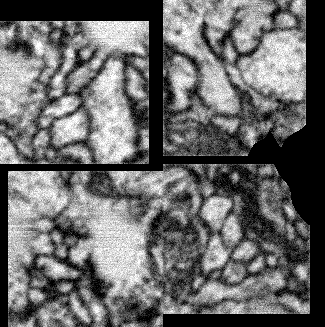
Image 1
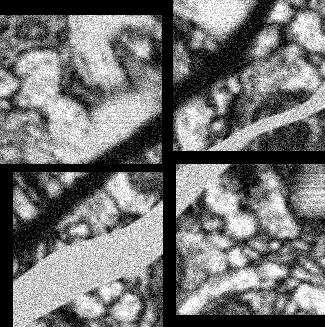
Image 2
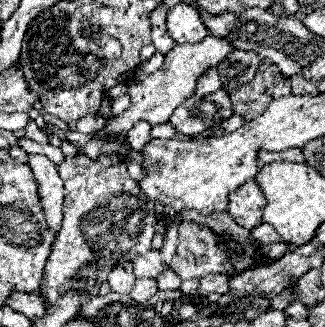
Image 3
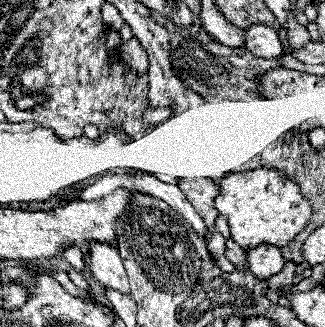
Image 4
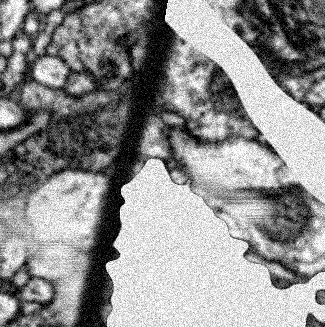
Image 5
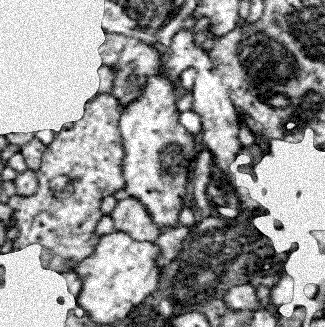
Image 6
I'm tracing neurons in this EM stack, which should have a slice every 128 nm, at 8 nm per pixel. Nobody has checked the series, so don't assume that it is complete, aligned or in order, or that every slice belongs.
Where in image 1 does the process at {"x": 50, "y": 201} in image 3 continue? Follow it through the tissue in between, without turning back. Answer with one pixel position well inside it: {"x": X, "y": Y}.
{"x": 79, "y": 253}

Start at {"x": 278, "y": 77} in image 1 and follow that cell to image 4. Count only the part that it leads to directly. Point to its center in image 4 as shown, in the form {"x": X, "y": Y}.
{"x": 265, "y": 214}

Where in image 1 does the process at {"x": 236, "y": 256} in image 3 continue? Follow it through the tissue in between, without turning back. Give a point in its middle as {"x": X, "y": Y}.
{"x": 233, "y": 272}

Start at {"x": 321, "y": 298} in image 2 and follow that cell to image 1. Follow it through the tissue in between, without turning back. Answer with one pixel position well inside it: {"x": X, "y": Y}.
{"x": 39, "y": 242}

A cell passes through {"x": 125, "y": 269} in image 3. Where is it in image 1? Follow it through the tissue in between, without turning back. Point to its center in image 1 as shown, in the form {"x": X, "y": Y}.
{"x": 214, "y": 212}

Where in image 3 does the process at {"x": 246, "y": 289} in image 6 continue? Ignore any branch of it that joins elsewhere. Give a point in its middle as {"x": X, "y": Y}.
{"x": 301, "y": 87}

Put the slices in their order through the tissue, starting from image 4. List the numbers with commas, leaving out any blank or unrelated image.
4, 5, 6, 2, 3, 1

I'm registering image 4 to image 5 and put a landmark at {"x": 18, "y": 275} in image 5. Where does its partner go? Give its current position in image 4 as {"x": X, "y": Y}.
{"x": 311, "y": 270}

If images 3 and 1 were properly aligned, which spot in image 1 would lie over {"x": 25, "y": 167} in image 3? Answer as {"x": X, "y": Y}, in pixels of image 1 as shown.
{"x": 60, "y": 229}

